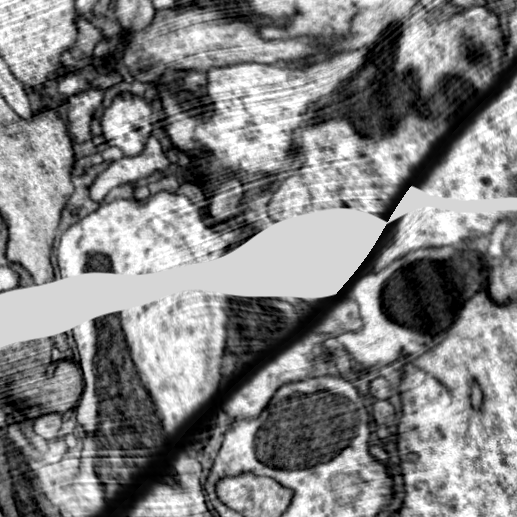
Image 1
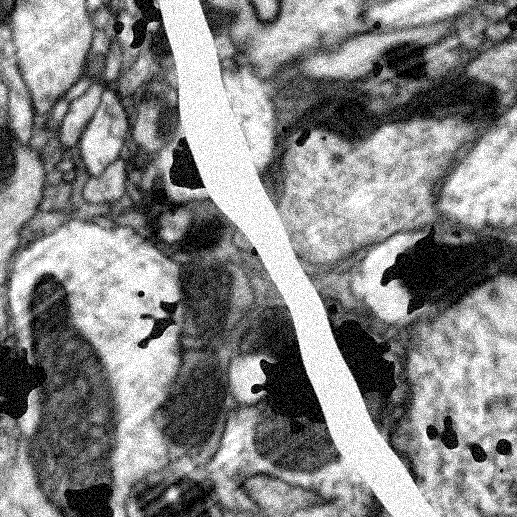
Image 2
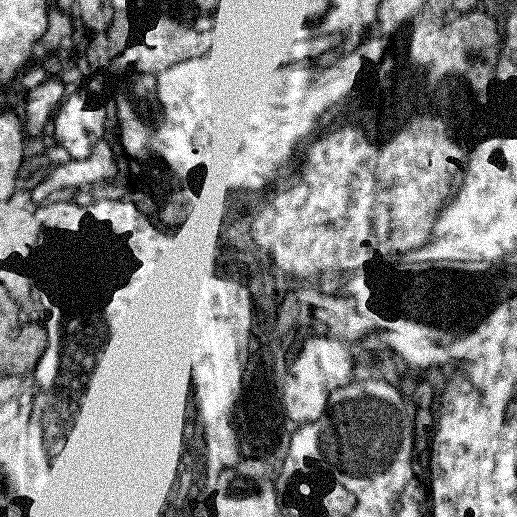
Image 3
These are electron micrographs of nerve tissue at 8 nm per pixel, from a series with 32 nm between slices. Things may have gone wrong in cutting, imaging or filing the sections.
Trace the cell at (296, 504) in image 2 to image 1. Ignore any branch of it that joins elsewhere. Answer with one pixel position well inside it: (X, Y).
(259, 498)

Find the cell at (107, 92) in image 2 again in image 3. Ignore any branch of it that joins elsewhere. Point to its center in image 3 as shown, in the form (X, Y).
(79, 124)

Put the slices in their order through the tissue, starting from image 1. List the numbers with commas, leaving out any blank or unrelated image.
1, 3, 2

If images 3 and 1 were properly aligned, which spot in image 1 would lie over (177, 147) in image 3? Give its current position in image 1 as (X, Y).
(224, 138)

